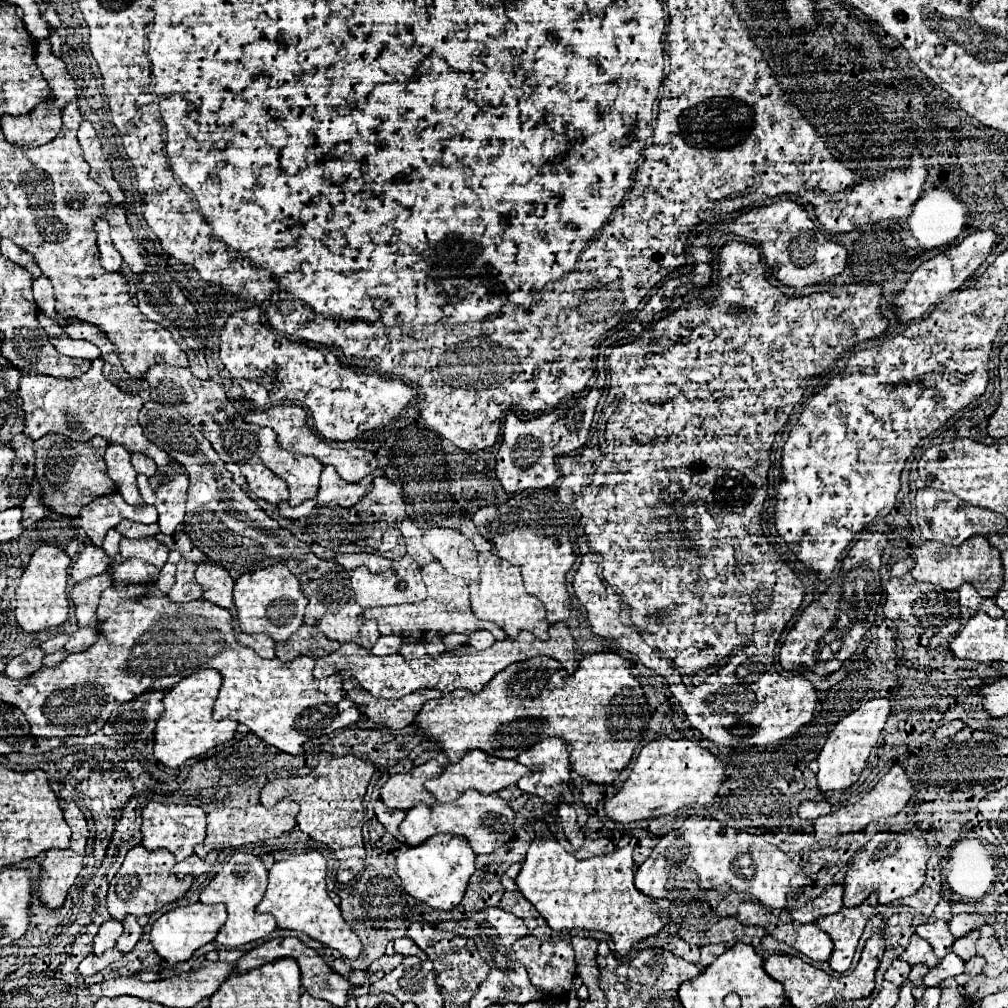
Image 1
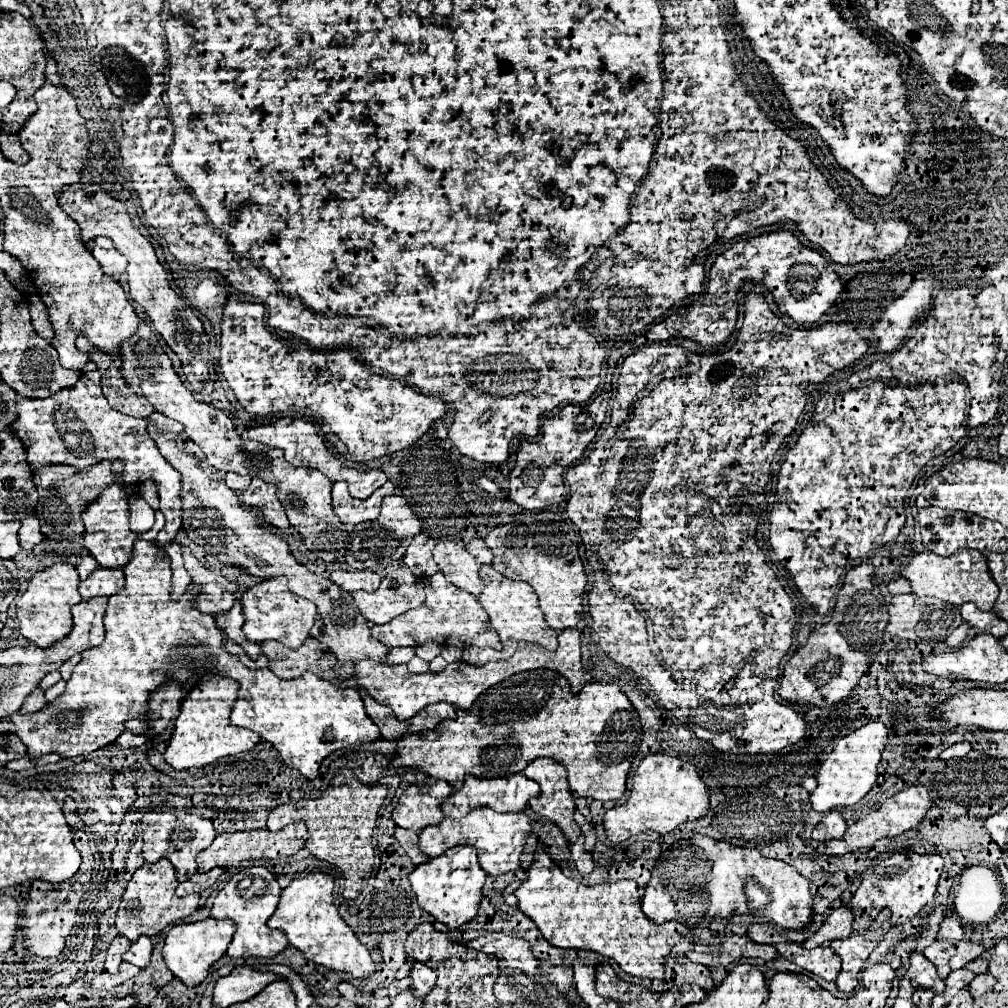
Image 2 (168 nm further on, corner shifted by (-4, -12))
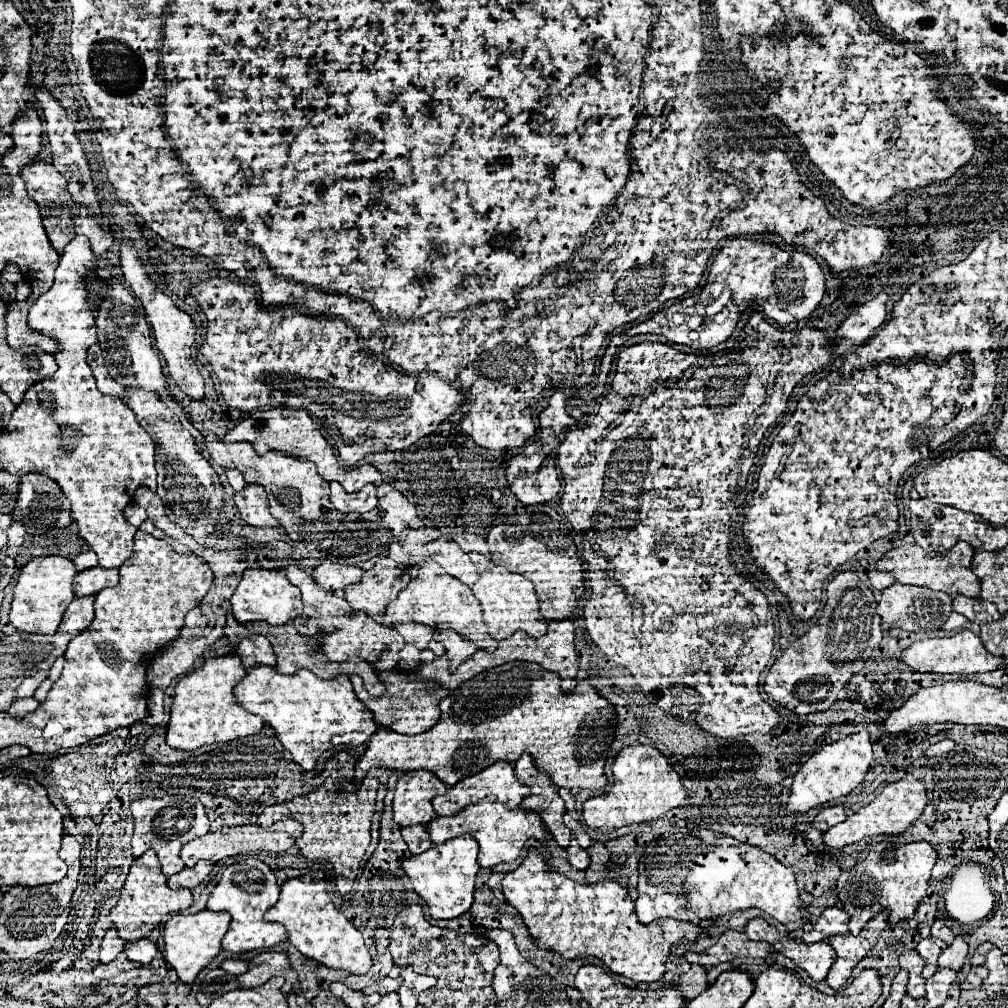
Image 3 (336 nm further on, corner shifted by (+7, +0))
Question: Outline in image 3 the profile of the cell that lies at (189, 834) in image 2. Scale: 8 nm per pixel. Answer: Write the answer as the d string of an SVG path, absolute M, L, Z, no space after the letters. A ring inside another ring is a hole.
M165 796L165 798L139 798L131 802L131 814L135 820L135 832L133 832L133 856L141 856L145 850L153 848L159 856L161 870L165 876L171 876L175 872L181 872L185 868L179 850L189 840L203 836L209 832L209 820L205 814L205 808L199 800L181 800L177 796Z

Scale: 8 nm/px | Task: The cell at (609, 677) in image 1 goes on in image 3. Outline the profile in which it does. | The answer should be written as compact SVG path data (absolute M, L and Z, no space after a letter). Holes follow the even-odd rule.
M507 662L495 666L479 676L463 682L459 688L451 690L447 698L441 700L441 720L427 732L407 736L397 734L381 726L375 736L369 740L365 754L355 764L355 782L361 784L371 766L385 766L395 770L431 770L443 784L453 786L461 778L471 776L487 768L491 762L515 762L523 752L529 752L535 758L535 766L547 772L555 786L563 788L589 788L601 790L607 786L603 762L609 756L611 744L615 740L617 712L615 706L603 698L587 678L579 680L575 692L563 692L559 688L559 676L555 672L543 670L535 662Z

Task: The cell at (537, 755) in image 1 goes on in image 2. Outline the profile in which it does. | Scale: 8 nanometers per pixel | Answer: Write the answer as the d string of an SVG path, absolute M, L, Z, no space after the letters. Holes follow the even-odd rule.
M536 758L526 766L524 776L538 782L542 788L542 794L530 800L530 808L536 814L554 822L564 832L568 842L578 840L580 828L572 820L576 806L574 806L574 796L568 788L564 766L552 758Z

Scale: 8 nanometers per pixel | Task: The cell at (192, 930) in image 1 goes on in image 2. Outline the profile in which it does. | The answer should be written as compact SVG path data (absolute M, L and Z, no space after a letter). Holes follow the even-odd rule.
M208 918L202 922L194 922L194 924L178 924L178 926L170 928L162 954L164 954L164 960L166 960L168 968L172 970L172 974L176 978L180 978L188 988L194 988L208 976L210 966L226 954L226 948L230 944L232 936L234 936L232 920Z

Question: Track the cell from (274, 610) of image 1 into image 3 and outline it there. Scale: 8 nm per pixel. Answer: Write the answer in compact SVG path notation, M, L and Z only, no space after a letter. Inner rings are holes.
M251 568L243 572L243 578L231 596L231 610L239 624L251 620L265 620L271 626L283 626L303 612L301 590L297 586L291 586L291 582L283 576L281 570Z

